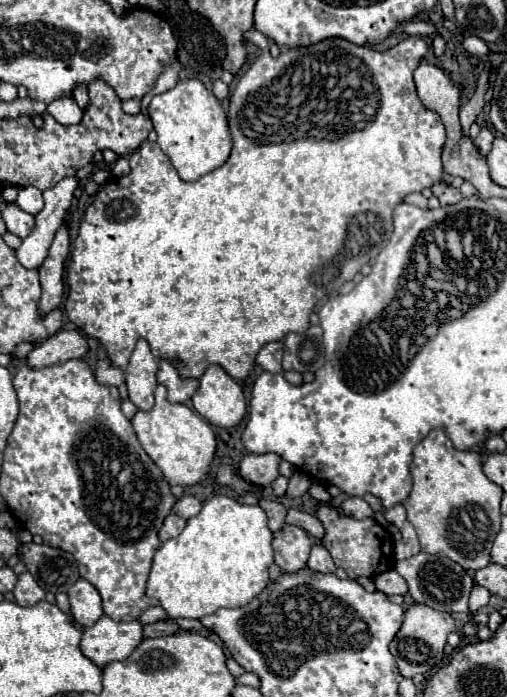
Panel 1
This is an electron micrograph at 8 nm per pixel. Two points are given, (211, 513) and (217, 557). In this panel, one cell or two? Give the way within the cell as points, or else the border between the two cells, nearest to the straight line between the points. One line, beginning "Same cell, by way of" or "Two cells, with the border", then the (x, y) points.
Same cell, by way of (218, 555)

